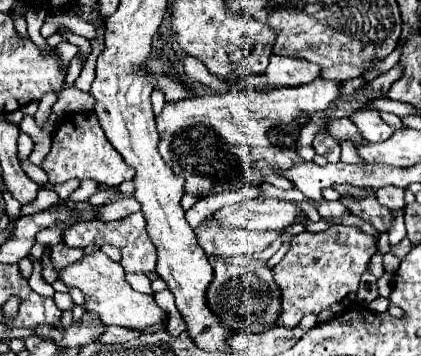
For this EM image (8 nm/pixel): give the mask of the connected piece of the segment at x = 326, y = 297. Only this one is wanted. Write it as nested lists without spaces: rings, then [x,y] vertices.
[[[336,224],[324,232],[302,232],[294,236],[292,248],[276,266],[276,282],[282,288],[282,316],[278,324],[292,328],[304,314],[322,312],[356,292],[360,276],[368,270],[374,252],[376,238],[358,226]]]

